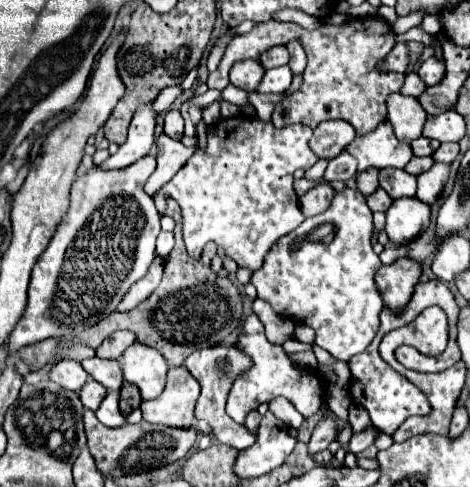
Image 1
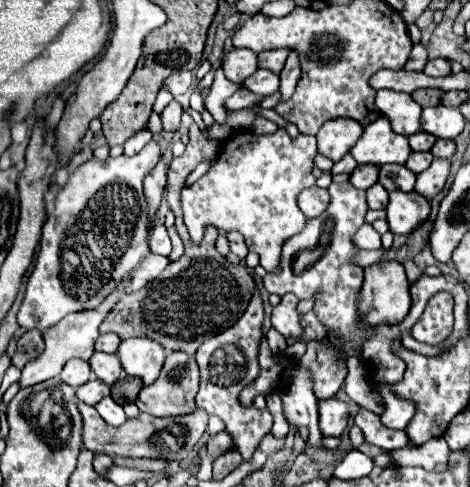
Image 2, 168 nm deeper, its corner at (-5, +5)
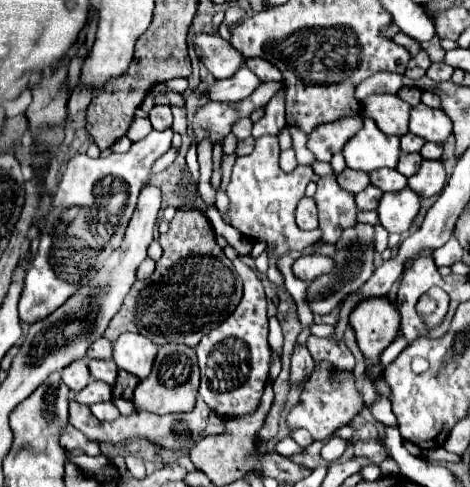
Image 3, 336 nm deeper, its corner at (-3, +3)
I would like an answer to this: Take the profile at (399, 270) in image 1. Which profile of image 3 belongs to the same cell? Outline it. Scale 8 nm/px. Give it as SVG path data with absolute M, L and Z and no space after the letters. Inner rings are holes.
M378 297L378 299L362 299L350 313L350 325L356 333L358 339L358 347L362 349L364 357L366 357L366 365L368 371L372 373L372 379L376 383L376 391L378 395L390 395L390 389L382 389L382 371L376 367L380 353L396 339L398 329L400 329L400 313L396 309L396 305L388 299L388 297Z

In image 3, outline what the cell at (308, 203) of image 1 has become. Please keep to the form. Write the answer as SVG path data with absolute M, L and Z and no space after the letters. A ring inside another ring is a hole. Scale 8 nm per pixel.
M302 197L296 207L296 223L300 229L316 229L318 227L318 209L312 197Z

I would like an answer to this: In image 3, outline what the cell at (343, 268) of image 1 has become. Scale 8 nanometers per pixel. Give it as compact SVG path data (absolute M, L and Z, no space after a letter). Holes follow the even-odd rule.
M320 177L314 199L318 205L318 227L322 231L320 241L334 245L344 229L358 223L358 207L354 201L354 193L342 189L334 177Z

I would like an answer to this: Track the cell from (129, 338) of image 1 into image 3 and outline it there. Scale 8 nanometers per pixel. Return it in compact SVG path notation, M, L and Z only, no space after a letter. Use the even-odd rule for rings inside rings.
M100 337L90 345L86 355L92 359L112 359L112 343L108 339Z

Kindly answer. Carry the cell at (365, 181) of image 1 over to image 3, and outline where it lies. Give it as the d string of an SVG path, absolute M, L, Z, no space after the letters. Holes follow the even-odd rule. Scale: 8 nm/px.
M344 169L340 175L336 175L336 179L340 187L348 189L350 193L358 193L370 185L370 175L364 171L356 171L356 169Z

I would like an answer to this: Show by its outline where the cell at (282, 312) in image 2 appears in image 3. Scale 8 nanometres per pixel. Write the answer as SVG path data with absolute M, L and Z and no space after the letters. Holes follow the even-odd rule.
M266 135L266 137L256 139L254 151L250 155L236 159L232 179L226 187L226 193L230 199L230 209L224 213L224 219L232 227L236 227L244 237L266 243L266 247L270 251L270 257L268 257L270 267L268 267L266 277L276 289L282 289L284 275L278 269L280 255L284 255L288 251L302 251L302 249L310 247L312 243L318 241L320 233L318 233L318 229L302 231L300 227L296 227L296 221L294 221L294 209L296 209L298 201L302 199L306 185L312 181L312 175L314 175L312 167L296 167L294 171L286 173L280 169L278 157L280 157L278 137Z

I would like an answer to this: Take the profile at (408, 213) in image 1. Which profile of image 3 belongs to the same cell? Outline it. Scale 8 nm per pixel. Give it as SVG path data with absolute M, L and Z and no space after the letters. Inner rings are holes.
M402 189L396 193L384 193L378 205L380 225L388 233L406 233L420 211L420 197L412 189Z

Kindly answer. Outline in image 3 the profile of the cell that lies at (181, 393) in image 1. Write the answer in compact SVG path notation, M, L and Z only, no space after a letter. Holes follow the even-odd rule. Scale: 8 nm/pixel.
M166 343L158 349L152 373L146 381L140 381L140 385L134 391L134 407L136 411L150 411L156 415L168 415L168 413L184 413L194 409L196 393L198 393L198 381L200 371L196 363L196 351L186 345Z

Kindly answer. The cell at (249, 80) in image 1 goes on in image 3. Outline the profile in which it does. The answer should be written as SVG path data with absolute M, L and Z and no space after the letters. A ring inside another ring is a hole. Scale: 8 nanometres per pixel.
M200 33L194 37L194 47L198 57L204 61L206 69L216 77L216 79L226 79L232 77L240 67L246 65L246 59L238 49L234 49L228 41L224 41L216 33Z

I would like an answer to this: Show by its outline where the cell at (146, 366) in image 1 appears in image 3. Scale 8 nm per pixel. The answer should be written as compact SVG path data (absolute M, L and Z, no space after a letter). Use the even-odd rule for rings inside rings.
M124 333L114 343L114 363L144 381L154 365L156 345L138 333Z

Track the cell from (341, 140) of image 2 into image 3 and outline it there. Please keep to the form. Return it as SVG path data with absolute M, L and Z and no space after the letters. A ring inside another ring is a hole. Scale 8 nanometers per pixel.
M346 117L326 123L308 135L308 149L318 161L330 161L332 155L340 153L344 145L360 131L362 117Z

